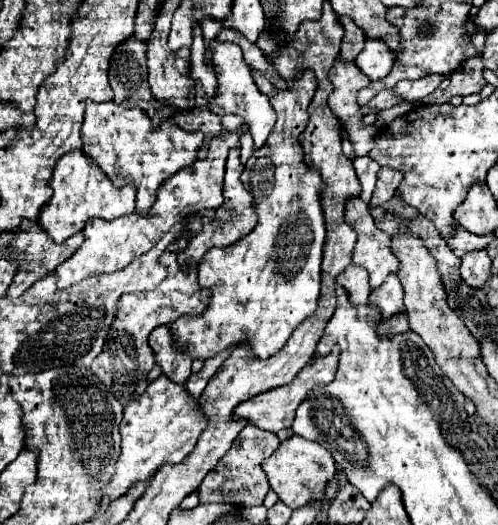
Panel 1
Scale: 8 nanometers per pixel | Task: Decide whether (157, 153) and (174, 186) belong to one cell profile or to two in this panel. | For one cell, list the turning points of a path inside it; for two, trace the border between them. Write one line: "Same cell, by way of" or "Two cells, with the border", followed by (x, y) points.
Two cells, with the border (153, 204), (155, 204), (157, 191), (159, 191), (164, 180), (176, 175), (176, 172), (179, 172), (182, 168), (190, 167), (193, 163)

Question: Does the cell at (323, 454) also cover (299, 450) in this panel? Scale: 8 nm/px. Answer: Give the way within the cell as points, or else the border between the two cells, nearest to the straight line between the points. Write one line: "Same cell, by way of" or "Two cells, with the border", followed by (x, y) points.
Same cell, by way of (317, 452)

